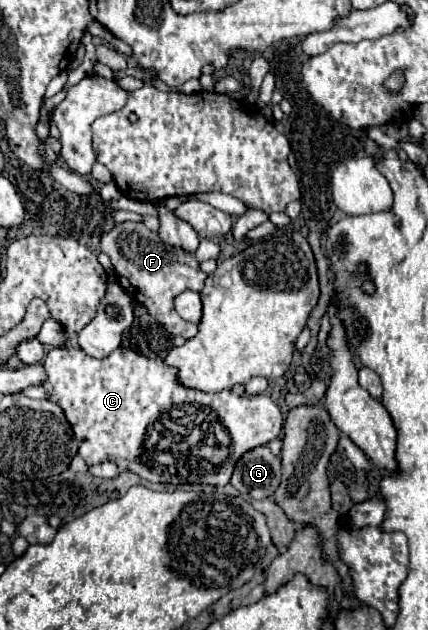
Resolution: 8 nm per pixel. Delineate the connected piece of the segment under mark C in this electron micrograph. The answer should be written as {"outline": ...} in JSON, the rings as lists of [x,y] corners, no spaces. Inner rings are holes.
{"outline":[[[79,347],[51,349],[43,365],[47,371],[43,387],[47,389],[49,399],[65,411],[75,441],[79,443],[79,455],[89,467],[113,461],[121,469],[129,469],[151,483],[175,487],[185,483],[225,487],[233,475],[235,463],[239,463],[247,451],[269,445],[283,429],[281,409],[269,395],[235,395],[231,389],[203,393],[199,389],[183,387],[175,375],[175,367],[167,367],[163,359],[147,359],[125,347],[119,347],[105,359],[93,359]],[[201,423],[209,423],[209,435],[199,443],[191,433],[195,427],[201,427]]]}

